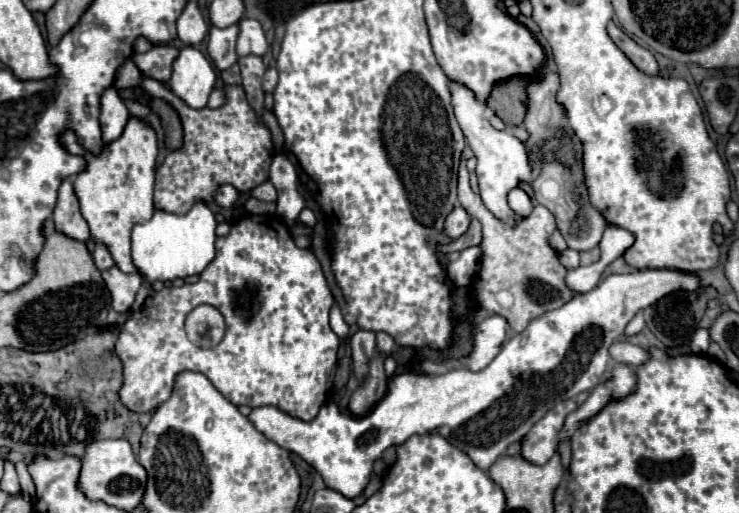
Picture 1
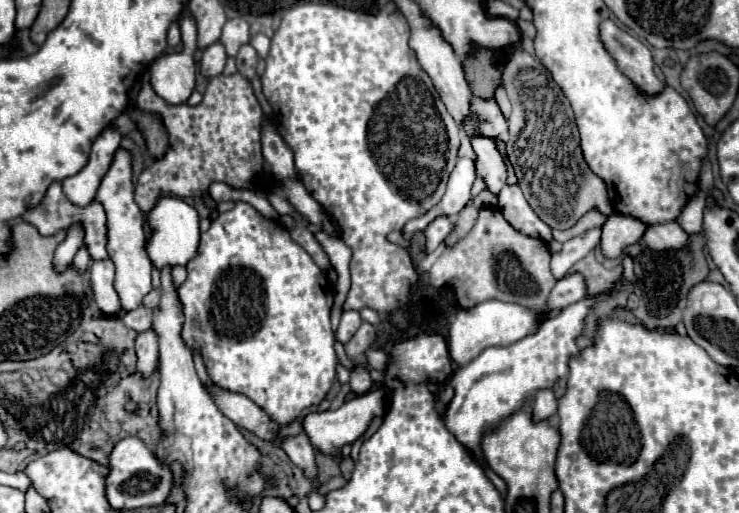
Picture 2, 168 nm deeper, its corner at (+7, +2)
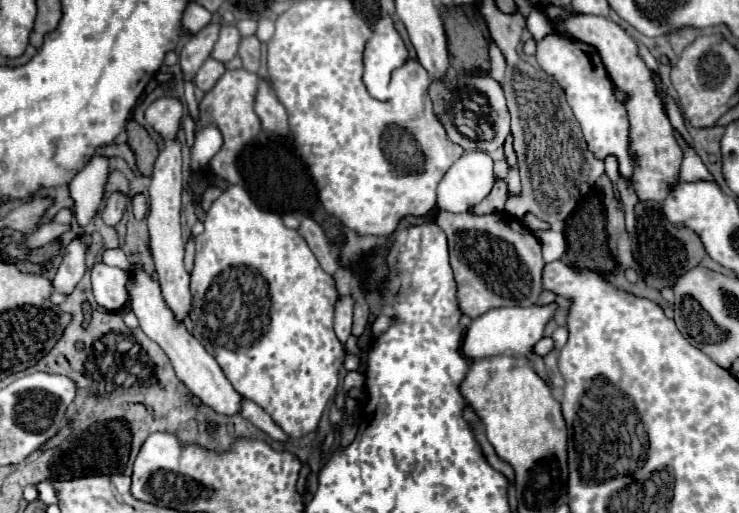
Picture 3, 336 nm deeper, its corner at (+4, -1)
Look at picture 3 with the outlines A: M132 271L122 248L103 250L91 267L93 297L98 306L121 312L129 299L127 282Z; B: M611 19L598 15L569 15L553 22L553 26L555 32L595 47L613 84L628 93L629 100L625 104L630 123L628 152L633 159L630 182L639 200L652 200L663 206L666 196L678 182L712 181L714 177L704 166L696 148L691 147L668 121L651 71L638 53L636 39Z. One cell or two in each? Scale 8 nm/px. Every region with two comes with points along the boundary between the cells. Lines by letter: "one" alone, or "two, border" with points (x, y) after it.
A: two, border (98, 260), (117, 266), (128, 276)
B: two, border (673, 129), (675, 141), (682, 154), (679, 171), (679, 179), (681, 181)

